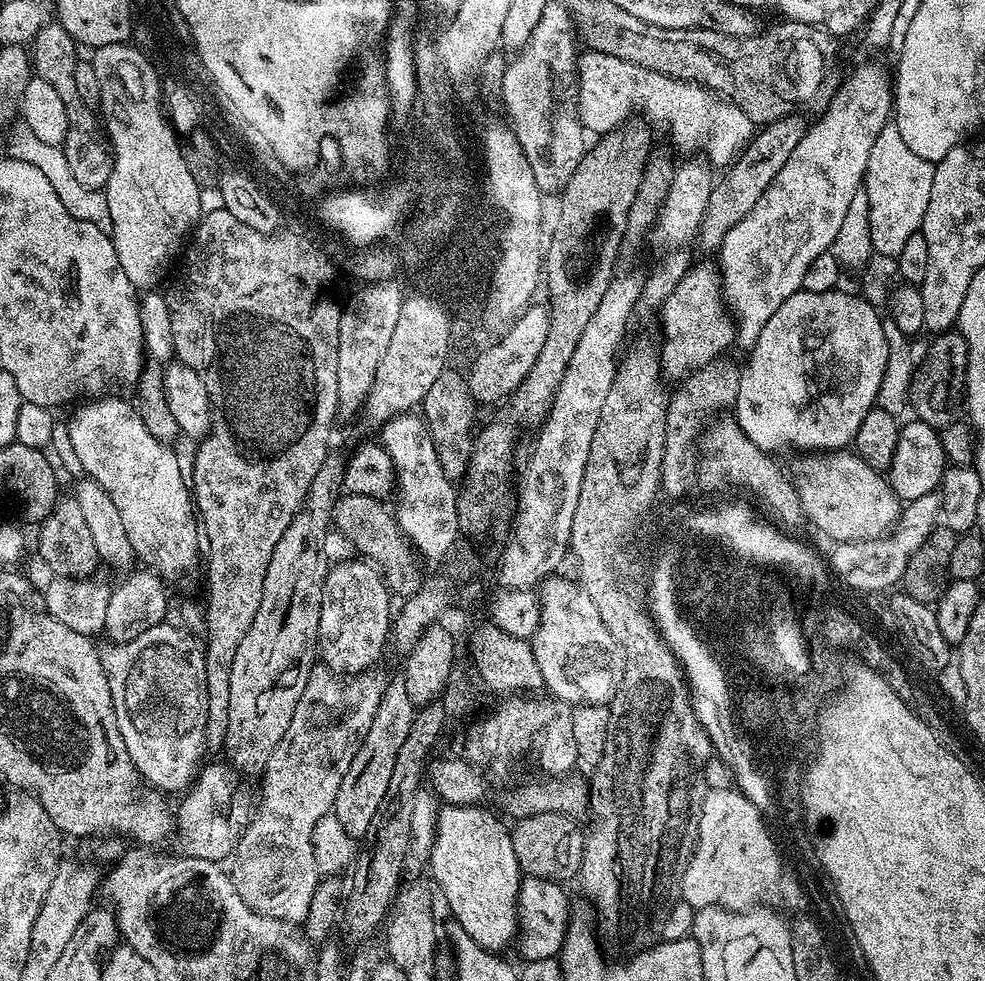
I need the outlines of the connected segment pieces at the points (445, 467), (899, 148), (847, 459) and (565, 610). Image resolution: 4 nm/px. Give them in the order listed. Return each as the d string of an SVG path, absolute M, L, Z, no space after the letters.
M452 368L445 370L430 386L430 390L420 403L420 412L431 436L443 473L447 479L458 480L467 472L469 458L472 456L474 404L473 397L466 389L467 377L463 373L461 375L452 370Z
M885 130L877 138L862 184L863 191L868 194L872 246L877 253L899 257L907 239L921 231L932 185L932 169L933 165L914 155L895 131Z
M836 450L836 460L812 460L799 468L804 476L794 480L798 490L803 517L821 528L832 542L842 540L878 539L885 535L900 519L902 501L896 496L894 487L881 473L867 465L862 457L852 450Z
M549 575L539 585L539 624L530 639L540 676L544 680L544 688L552 691L561 701L556 700L564 706L608 704L616 697L616 692L622 686L622 678L626 670L624 651L614 638L614 634L610 634L610 630L604 625L586 589L575 579L567 580L566 577L560 575Z

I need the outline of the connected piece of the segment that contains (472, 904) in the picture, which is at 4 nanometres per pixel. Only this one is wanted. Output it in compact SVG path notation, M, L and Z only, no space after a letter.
M445 803L443 805L444 809L437 811L435 813L435 818L436 818L436 831L435 831L435 836L433 838L433 844L432 844L432 849L430 852L428 852L427 856L426 856L426 862L428 862L429 866L432 867L432 876L434 879L436 879L436 884L435 887L438 889L439 892L439 888L440 887L440 892L442 895L444 895L444 900L446 903L448 903L448 908L450 911L452 911L452 917L451 919L453 921L455 921L455 923L458 923L462 926L462 930L466 930L466 934L470 934L470 938L474 938L474 942L478 942L478 946L482 946L484 949L486 949L488 952L494 952L497 954L503 953L505 950L503 949L504 947L507 946L508 943L513 941L515 941L517 939L518 936L518 917L516 914L516 905L519 901L520 898L520 882L522 879L522 873L520 870L520 867L518 866L518 858L514 858L514 846L512 845L512 834L509 828L509 825L506 823L505 825L503 824L502 821L500 820L495 820L494 817L491 816L490 813L486 812L482 807L482 806L477 806L475 804L449 804L449 803Z

